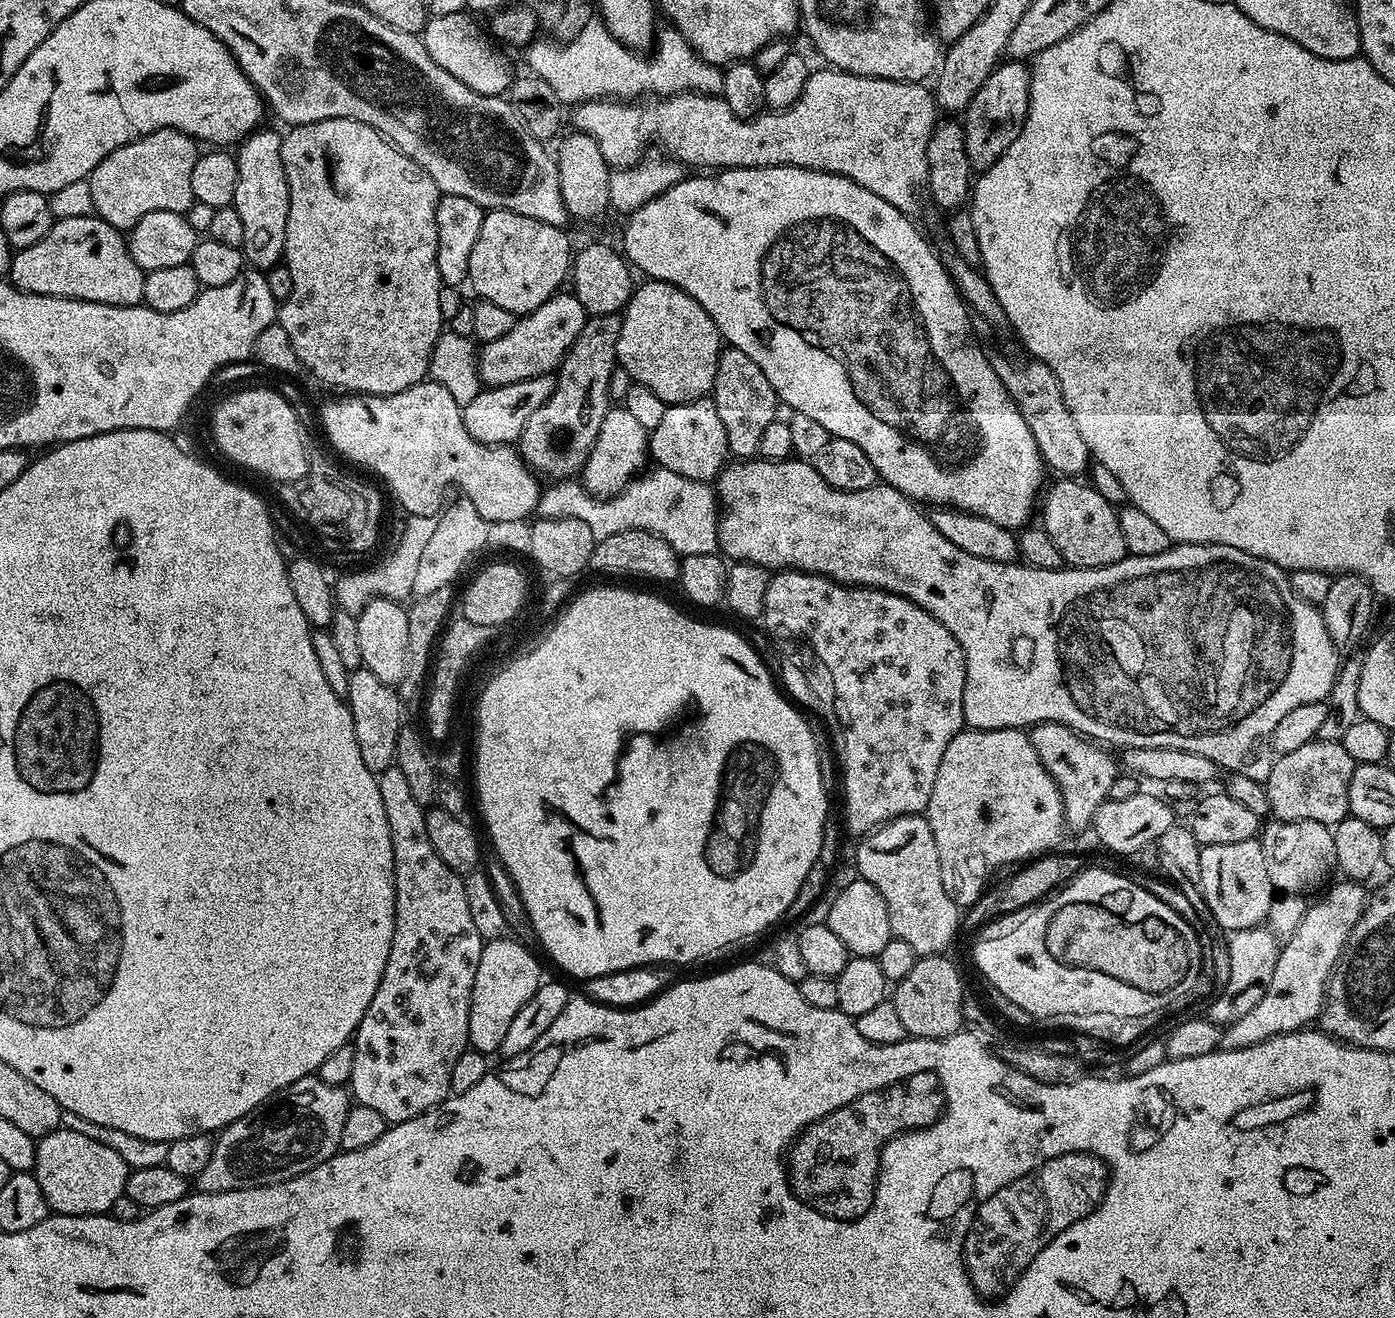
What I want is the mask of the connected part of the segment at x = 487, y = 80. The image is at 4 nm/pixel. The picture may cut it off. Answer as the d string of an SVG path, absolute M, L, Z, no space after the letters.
M461 10L454 14L429 17L420 33L426 52L438 66L453 74L466 86L487 96L507 93L514 79L514 71L504 51L487 33L481 34L477 20L471 13Z

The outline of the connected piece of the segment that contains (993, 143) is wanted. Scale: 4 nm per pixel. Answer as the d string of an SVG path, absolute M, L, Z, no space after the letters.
M1001 62L982 82L982 87L974 98L970 98L967 108L962 113L964 137L966 138L966 158L970 158L970 166L977 173L984 172L1022 134L1022 126L1026 122L1028 103L1030 102L1030 78L1032 77L1029 65L1024 62Z

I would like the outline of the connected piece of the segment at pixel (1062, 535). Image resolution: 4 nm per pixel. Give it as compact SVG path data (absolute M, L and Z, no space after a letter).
M1056 478L1043 489L1042 512L1044 508L1044 533L1058 546L1058 554L1062 554L1065 565L1073 568L1101 568L1110 566L1114 562L1124 559L1129 555L1126 538L1122 538L1122 526L1117 509L1098 490L1094 490L1091 483L1080 478Z

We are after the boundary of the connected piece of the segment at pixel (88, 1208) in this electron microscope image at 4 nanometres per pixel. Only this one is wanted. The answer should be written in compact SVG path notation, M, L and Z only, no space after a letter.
M61 1127L48 1136L39 1137L36 1146L34 1175L49 1209L62 1216L99 1216L111 1213L114 1202L124 1195L130 1169L110 1146L74 1134Z

